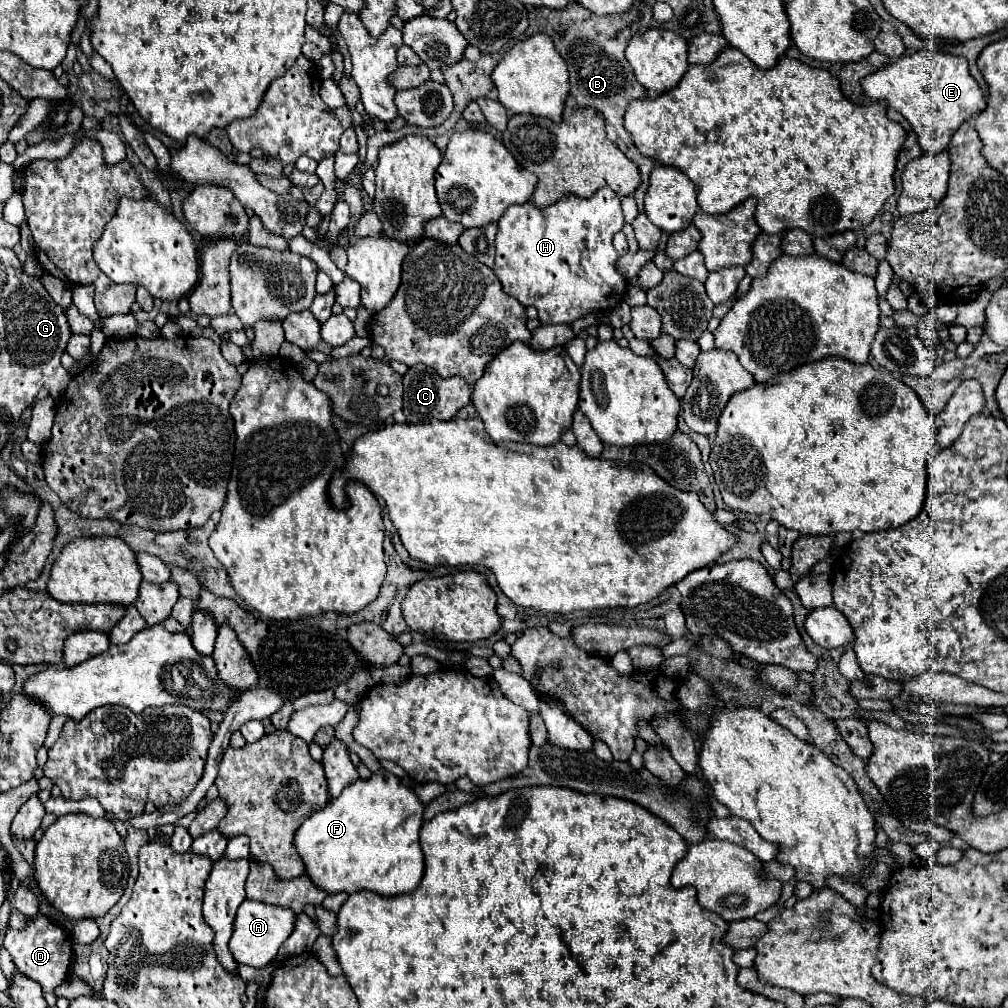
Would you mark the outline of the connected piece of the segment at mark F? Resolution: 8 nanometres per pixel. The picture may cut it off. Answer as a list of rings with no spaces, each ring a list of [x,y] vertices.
[[[387,770],[371,772],[367,780],[357,778],[297,830],[295,848],[305,862],[305,874],[329,894],[373,890],[397,896],[415,890],[425,870],[419,846],[423,810],[419,796]]]

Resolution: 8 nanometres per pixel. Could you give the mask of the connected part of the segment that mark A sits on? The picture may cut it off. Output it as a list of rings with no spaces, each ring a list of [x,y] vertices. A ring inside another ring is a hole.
[[[249,898],[239,906],[233,936],[229,940],[229,950],[237,962],[247,966],[267,966],[275,956],[279,946],[291,936],[295,928],[295,914],[285,906],[271,906],[265,902],[251,902]]]

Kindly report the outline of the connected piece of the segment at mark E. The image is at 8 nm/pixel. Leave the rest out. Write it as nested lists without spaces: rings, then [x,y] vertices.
[[[909,52],[883,66],[883,70],[863,78],[863,92],[869,98],[885,100],[889,108],[903,114],[927,154],[939,154],[947,148],[961,122],[979,114],[987,102],[979,84],[969,74],[967,58],[947,52]]]

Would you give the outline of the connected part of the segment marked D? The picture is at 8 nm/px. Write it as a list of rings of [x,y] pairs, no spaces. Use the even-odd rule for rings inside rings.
[[[37,912],[35,916],[31,916],[31,922],[27,922],[27,926],[23,930],[13,930],[13,928],[7,930],[7,936],[5,936],[5,944],[3,946],[13,956],[15,966],[25,976],[29,976],[35,982],[39,982],[43,986],[43,992],[53,992],[59,984],[63,984],[63,980],[69,974],[71,958],[73,958],[71,934],[65,928],[53,924],[41,912]]]

